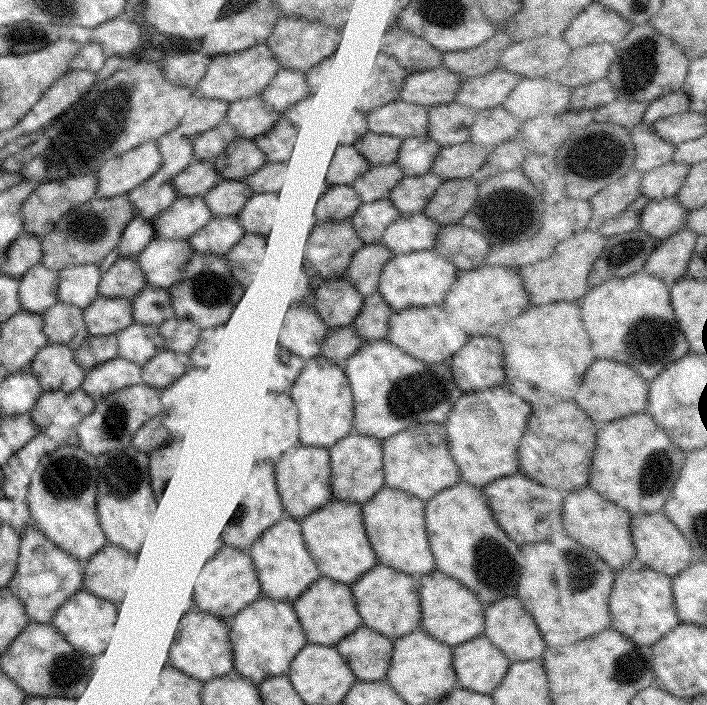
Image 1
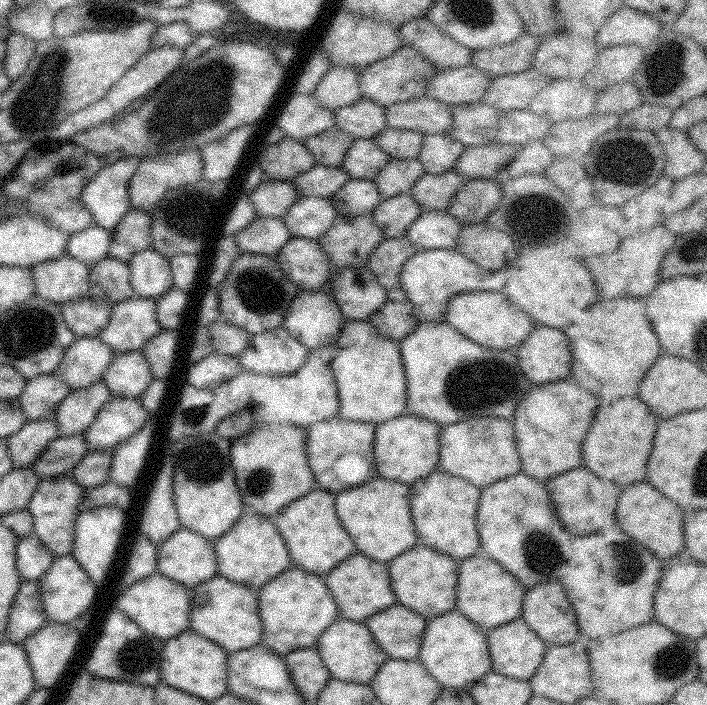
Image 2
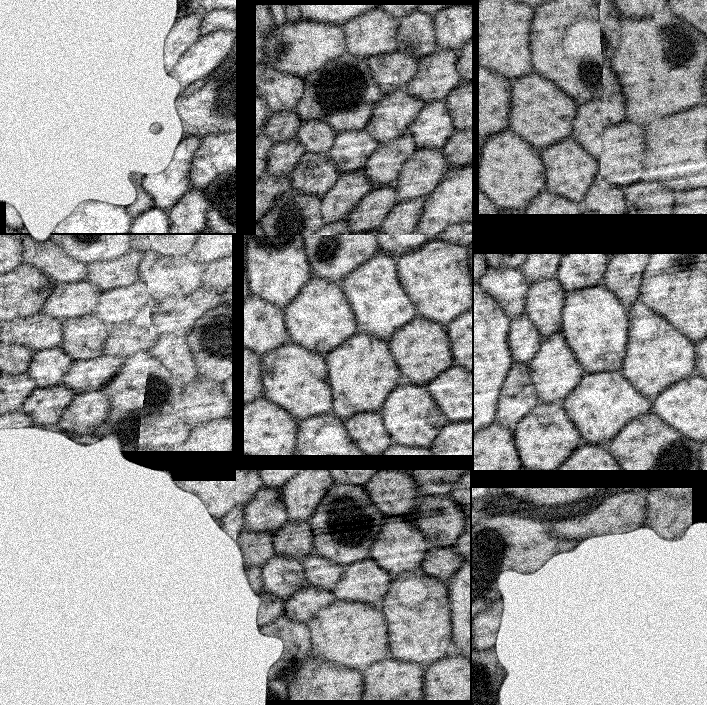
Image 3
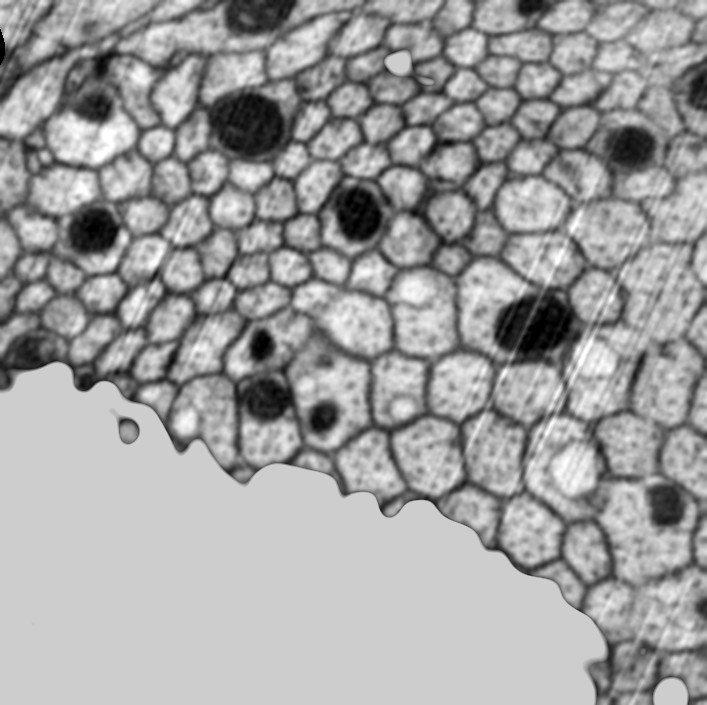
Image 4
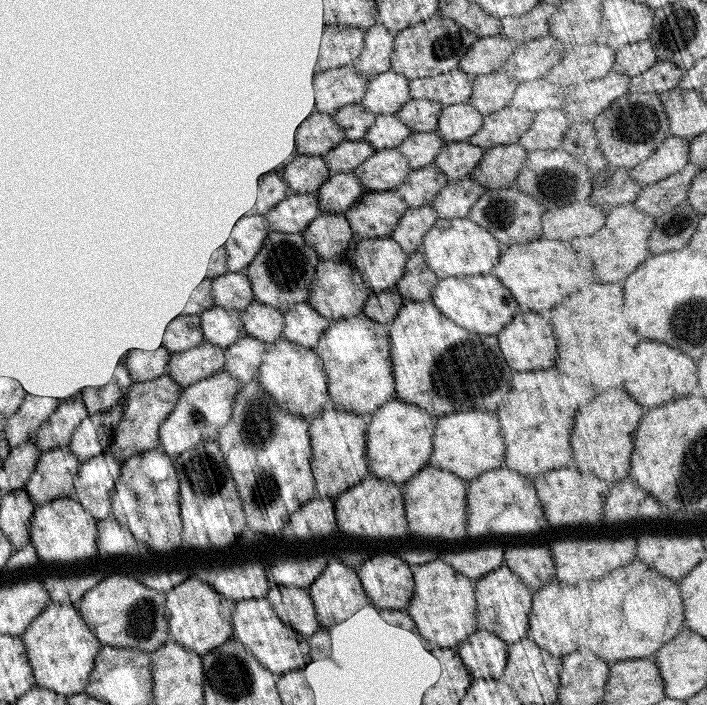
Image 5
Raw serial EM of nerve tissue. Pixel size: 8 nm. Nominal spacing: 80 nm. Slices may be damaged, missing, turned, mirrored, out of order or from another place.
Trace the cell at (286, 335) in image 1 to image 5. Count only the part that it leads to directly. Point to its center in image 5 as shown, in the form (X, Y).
(338, 291)

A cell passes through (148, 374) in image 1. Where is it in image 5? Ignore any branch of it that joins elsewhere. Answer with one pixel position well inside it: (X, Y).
(243, 359)

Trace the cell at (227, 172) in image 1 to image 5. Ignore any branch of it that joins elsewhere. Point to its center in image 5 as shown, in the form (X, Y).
(319, 134)

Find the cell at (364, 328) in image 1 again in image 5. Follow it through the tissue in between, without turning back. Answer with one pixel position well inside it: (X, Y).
(417, 284)

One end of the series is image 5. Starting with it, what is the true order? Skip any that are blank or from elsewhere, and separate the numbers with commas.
5, 4, 3, 2, 1

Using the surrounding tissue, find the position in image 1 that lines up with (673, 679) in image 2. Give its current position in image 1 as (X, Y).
(633, 684)

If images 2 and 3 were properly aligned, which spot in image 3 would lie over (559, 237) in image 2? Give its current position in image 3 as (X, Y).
(161, 415)

